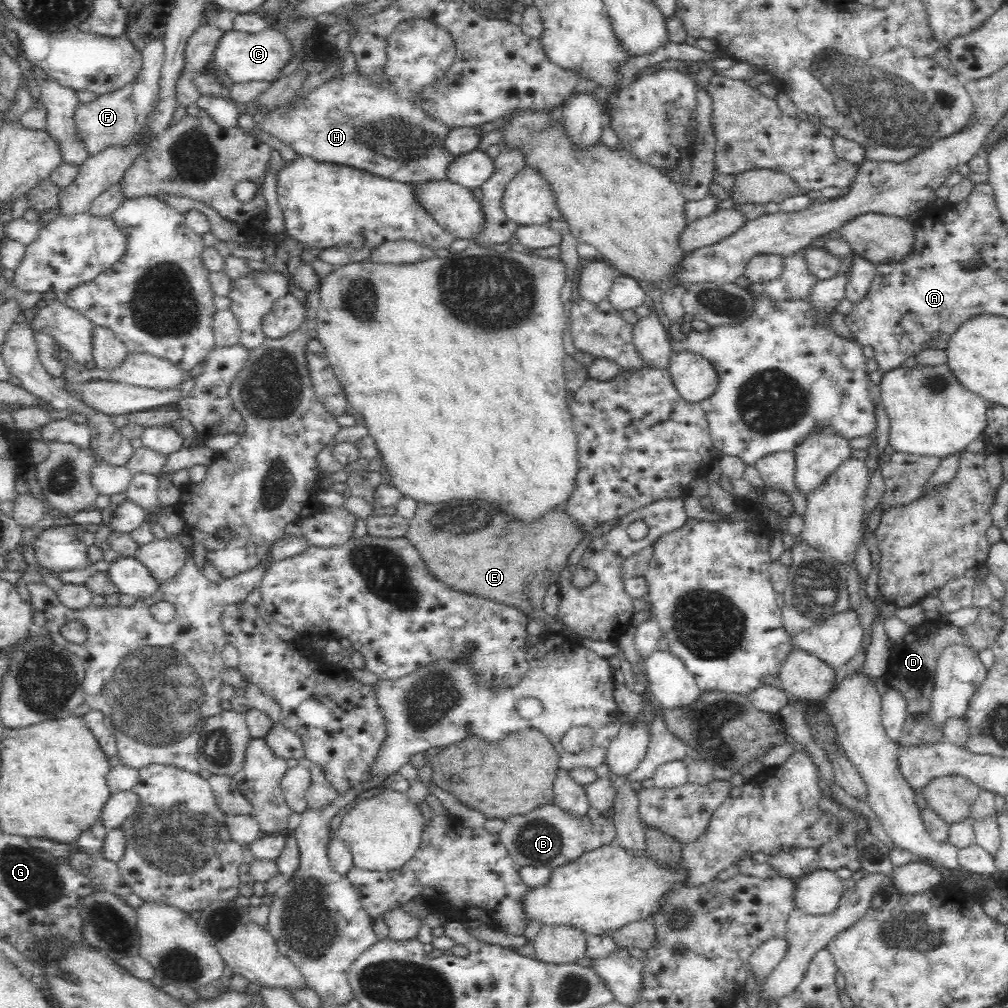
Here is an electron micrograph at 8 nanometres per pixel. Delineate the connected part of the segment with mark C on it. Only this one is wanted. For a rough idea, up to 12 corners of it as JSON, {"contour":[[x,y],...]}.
{"contour":[[268,26],[226,31],[210,65],[233,82],[274,82],[294,47]]}

